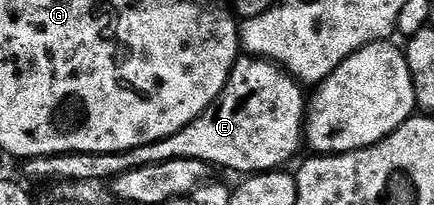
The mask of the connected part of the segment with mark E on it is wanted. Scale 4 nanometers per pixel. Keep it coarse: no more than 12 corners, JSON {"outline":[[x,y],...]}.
{"outline":[[234,63],[187,128],[126,153],[24,162],[33,177],[112,179],[175,159],[241,175],[303,149],[307,93],[280,65]]}

